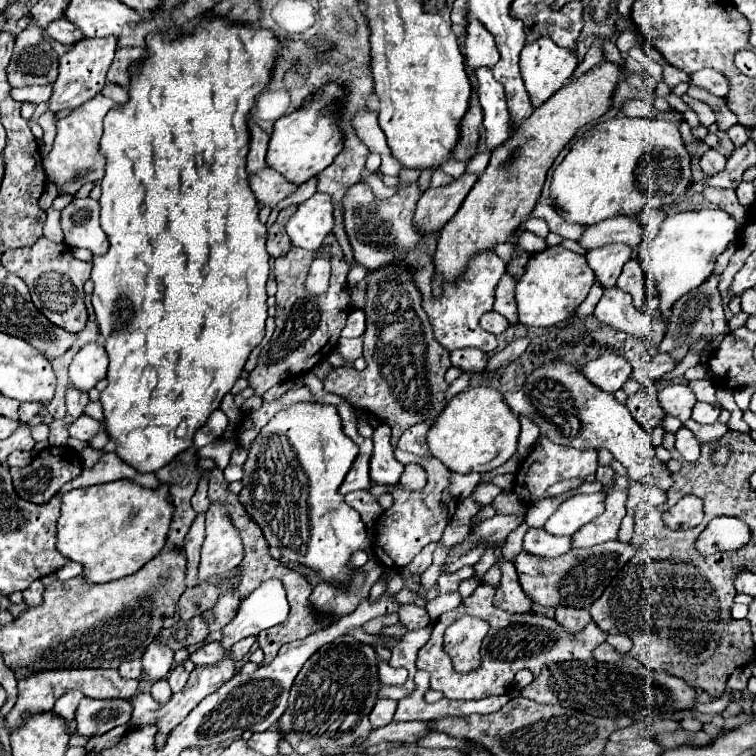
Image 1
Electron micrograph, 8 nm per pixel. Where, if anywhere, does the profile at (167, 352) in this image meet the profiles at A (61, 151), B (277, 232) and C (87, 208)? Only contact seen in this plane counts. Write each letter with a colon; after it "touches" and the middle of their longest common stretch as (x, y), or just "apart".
A: touches (100, 142)
B: touches (265, 246)
C: touches (103, 232)

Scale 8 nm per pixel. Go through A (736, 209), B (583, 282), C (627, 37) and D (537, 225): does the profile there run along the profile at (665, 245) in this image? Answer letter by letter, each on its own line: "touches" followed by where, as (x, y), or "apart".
A: touches (730, 215)
B: apart
C: apart
D: apart

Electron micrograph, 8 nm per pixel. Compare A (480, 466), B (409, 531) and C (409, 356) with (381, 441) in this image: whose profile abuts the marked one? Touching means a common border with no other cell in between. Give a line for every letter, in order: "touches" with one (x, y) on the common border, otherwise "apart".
A: apart
B: touches (397, 459)
C: touches (390, 434)

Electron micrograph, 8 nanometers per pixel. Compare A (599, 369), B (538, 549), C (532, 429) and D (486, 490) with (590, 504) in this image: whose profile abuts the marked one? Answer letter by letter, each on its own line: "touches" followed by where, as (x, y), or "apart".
A: apart
B: touches (554, 534)
C: apart
D: apart

